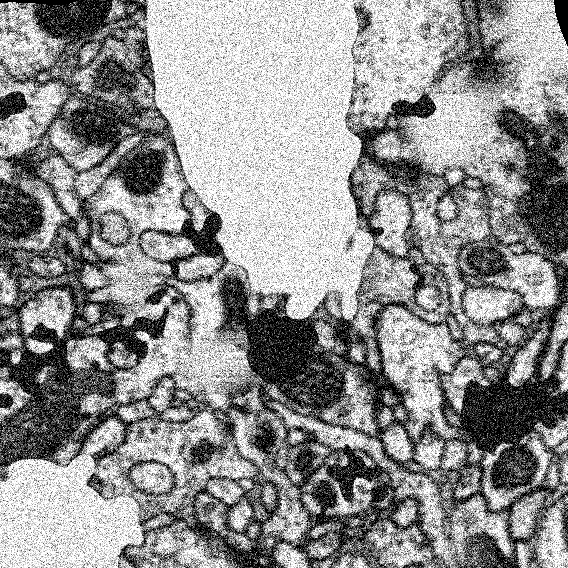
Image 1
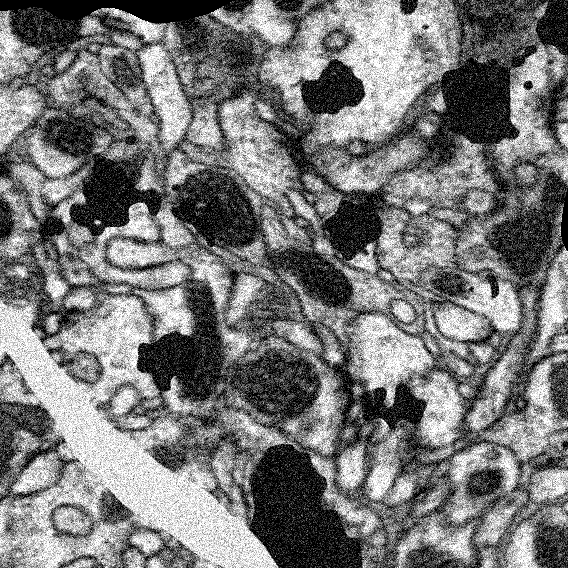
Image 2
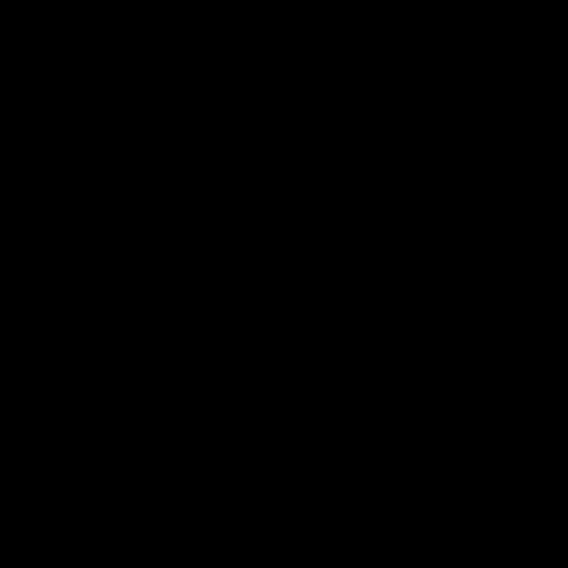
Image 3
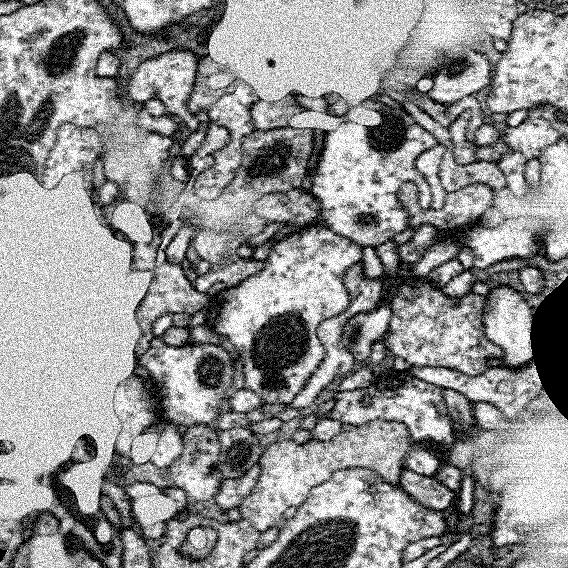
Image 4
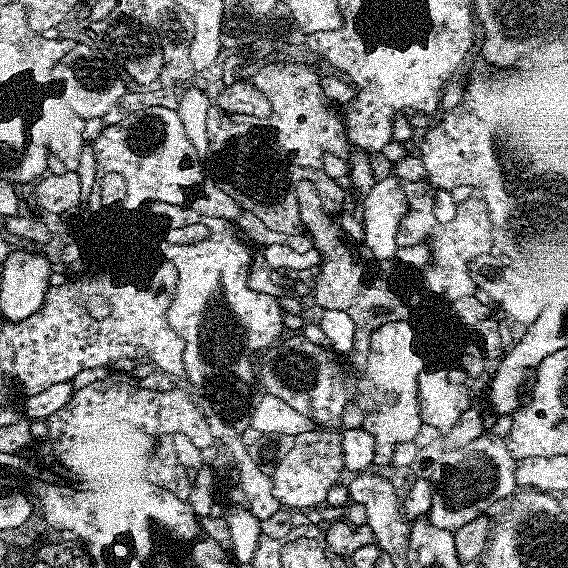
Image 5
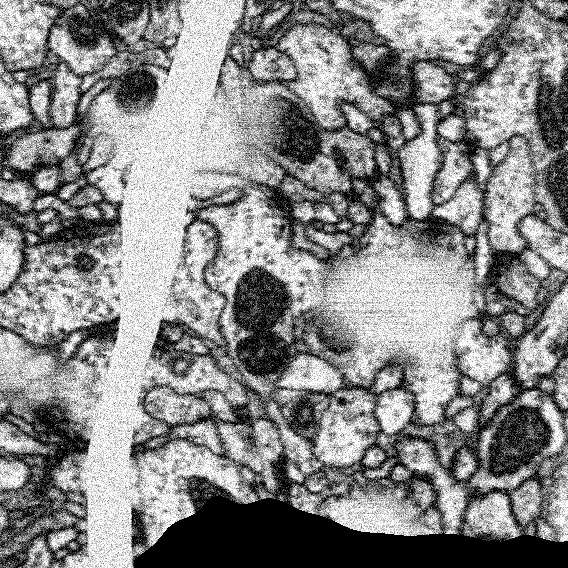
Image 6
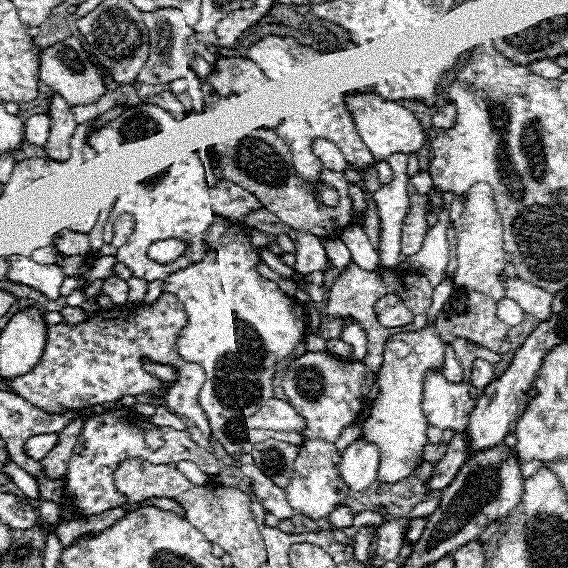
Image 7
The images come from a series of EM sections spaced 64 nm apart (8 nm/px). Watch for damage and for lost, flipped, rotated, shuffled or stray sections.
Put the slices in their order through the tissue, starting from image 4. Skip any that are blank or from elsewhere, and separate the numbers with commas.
4, 7, 6, 5, 1, 2

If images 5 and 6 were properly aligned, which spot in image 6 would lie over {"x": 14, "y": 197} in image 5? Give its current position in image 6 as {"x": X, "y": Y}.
{"x": 0, "y": 158}

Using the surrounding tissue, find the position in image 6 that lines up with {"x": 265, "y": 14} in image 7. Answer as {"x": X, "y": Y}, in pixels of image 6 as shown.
{"x": 296, "y": 10}

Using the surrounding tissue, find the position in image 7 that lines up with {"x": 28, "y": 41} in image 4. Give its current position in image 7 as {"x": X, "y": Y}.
{"x": 529, "y": 105}

